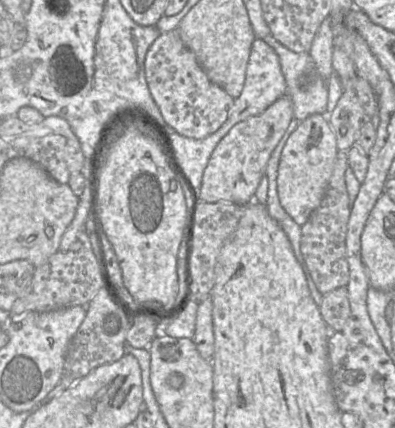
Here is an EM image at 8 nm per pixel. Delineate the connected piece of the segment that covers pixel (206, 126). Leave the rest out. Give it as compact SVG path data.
M178 28L163 32L153 42L145 58L145 76L151 96L158 106L164 123L181 136L203 139L216 132L227 120L234 98L213 83L202 70L195 55L185 46Z

